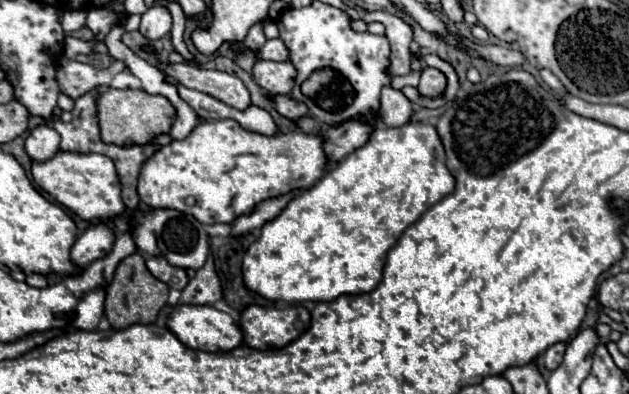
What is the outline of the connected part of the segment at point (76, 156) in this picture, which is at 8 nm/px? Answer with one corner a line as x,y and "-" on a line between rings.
58,151
46,163
32,163
34,183
44,189
50,197
60,201
66,209
76,213
84,221
106,221
124,213
124,203
120,197
120,179
114,163
106,155
98,153
64,153

